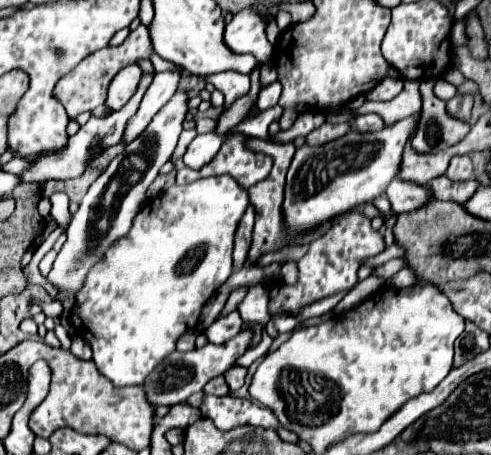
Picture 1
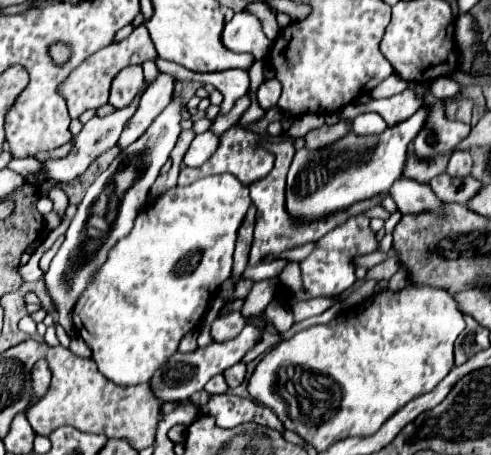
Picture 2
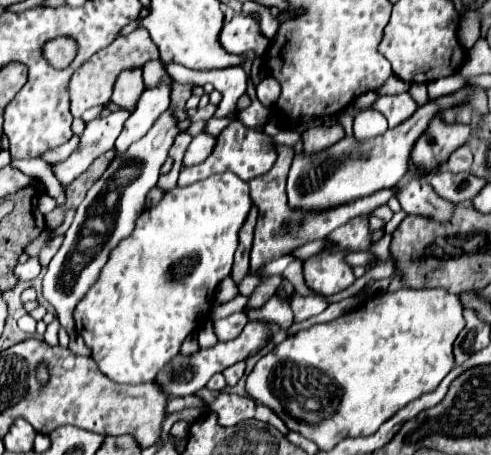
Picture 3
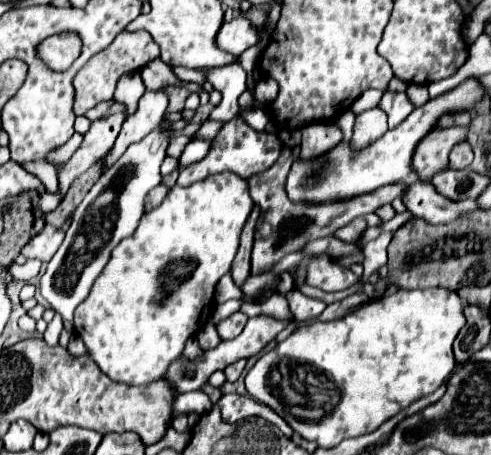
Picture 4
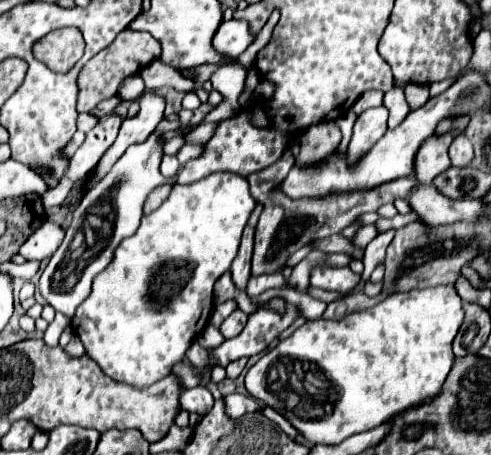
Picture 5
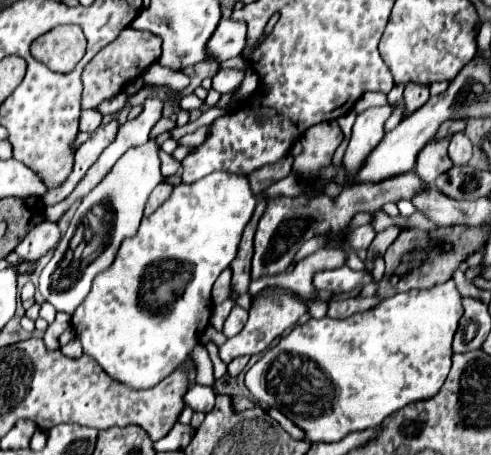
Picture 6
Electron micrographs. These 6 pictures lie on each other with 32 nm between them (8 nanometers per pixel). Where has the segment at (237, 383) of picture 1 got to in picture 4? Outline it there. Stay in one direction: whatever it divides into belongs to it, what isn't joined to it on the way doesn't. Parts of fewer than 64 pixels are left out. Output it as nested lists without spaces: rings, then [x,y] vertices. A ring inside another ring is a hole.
[[[240,360],[240,362],[234,362],[234,364],[230,364],[230,366],[224,370],[224,374],[226,374],[226,380],[228,380],[228,382],[236,382],[236,380],[240,378],[240,374],[242,374],[244,366],[246,366],[246,360]]]

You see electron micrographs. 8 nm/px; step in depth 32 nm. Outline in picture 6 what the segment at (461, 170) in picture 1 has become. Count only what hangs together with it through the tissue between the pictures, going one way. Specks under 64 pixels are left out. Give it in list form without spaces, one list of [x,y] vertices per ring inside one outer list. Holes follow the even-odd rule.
[[[458,132],[452,136],[450,148],[448,148],[450,160],[454,162],[454,166],[464,166],[470,162],[472,158],[472,144],[468,140],[468,136],[464,132]]]

